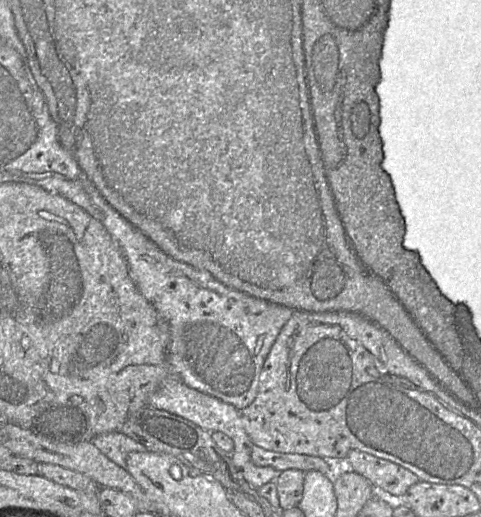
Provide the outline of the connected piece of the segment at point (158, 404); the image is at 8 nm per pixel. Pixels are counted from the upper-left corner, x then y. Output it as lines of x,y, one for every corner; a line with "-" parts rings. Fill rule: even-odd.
168,376
160,387
150,395
147,406
181,416
210,433
222,432
230,437
234,442
234,449
230,454
230,456
232,456
232,462
242,473
248,485
253,489
257,490
266,483
275,482
275,479
279,473
281,473
272,467
259,467
253,464
251,461
251,451
253,446
256,445
251,442
244,429
241,411
236,409
233,405
224,403
215,397
192,389
186,386
177,377

